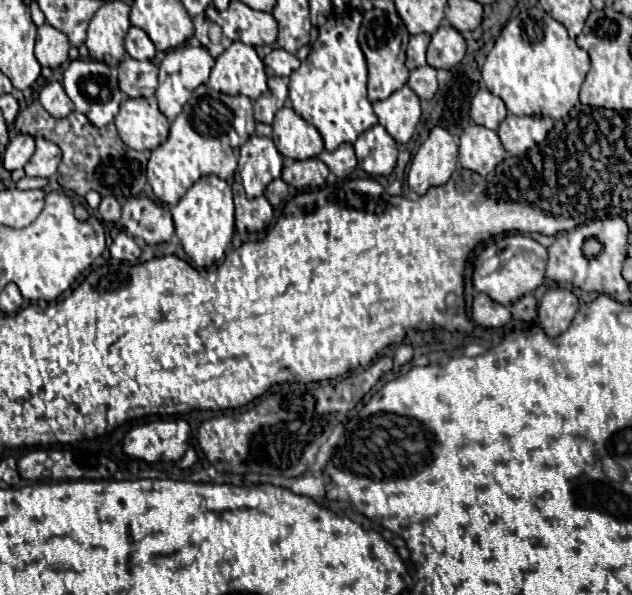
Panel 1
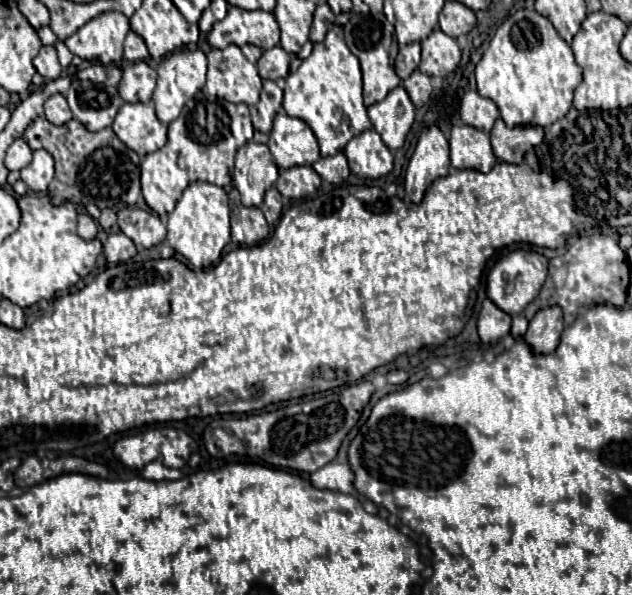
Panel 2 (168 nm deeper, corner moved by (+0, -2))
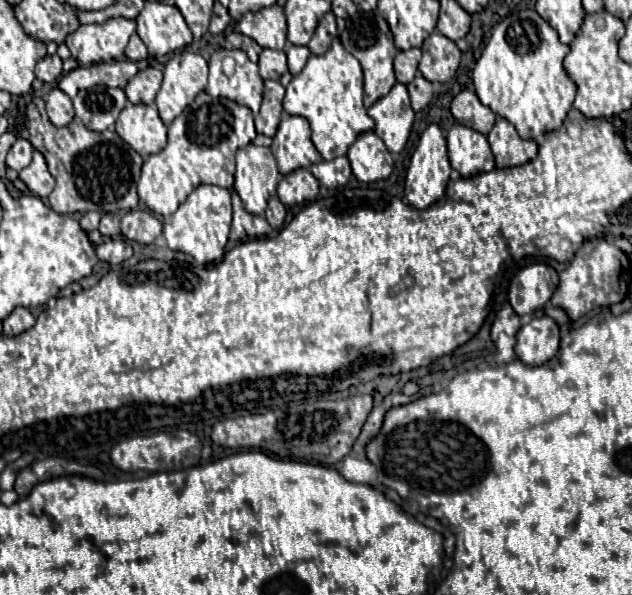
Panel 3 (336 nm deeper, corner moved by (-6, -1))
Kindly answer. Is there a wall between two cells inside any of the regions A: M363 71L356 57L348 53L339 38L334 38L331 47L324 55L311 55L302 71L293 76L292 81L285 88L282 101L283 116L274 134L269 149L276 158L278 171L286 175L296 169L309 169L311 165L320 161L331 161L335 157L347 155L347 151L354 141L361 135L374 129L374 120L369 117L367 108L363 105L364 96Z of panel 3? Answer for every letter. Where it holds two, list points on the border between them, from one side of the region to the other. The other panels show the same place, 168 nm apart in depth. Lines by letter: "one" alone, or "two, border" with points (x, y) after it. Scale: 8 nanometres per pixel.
A: two, border (284, 113), (299, 115), (308, 123), (311, 141), (322, 159)

